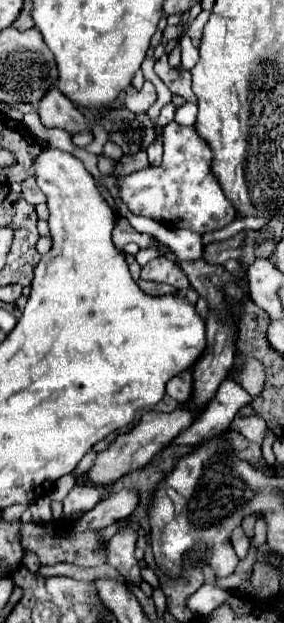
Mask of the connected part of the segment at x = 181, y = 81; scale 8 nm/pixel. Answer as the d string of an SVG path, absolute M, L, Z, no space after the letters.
M162 55L156 65L154 65L154 71L156 75L166 83L166 87L172 91L172 93L178 93L182 95L186 101L194 101L196 103L196 97L192 95L192 89L190 89L190 71L176 71L168 65L168 55Z

